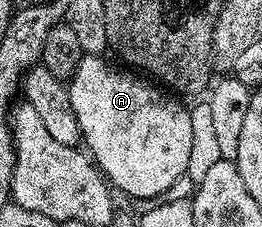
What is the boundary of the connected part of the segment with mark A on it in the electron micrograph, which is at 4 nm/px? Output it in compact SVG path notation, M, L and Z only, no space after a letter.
M83 54L74 78L69 80L70 104L76 113L76 121L84 136L85 146L97 168L115 188L134 199L154 201L162 195L178 178L183 178L188 169L188 156L192 154L192 117L187 104L177 103L170 93L162 95L163 88L131 73L117 71L110 63L105 63L102 55Z

